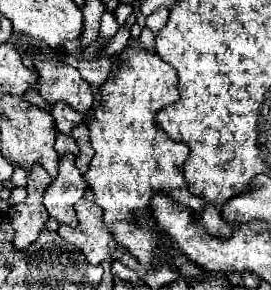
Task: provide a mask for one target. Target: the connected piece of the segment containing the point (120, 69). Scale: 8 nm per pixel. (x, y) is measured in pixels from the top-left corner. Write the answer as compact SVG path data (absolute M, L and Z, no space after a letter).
M134 40L118 56L112 76L100 84L98 94L100 102L88 120L90 142L96 154L84 176L94 192L96 204L104 210L104 222L110 226L114 240L128 248L128 252L152 272L150 260L154 258L154 248L162 246L164 238L150 232L146 226L138 226L136 210L150 210L150 200L160 190L172 200L192 208L200 224L206 226L212 236L228 238L232 234L232 224L226 222L214 206L193 196L186 188L182 166L190 154L188 146L170 140L166 132L154 124L156 112L180 98L176 70L164 62L156 50L148 50Z

